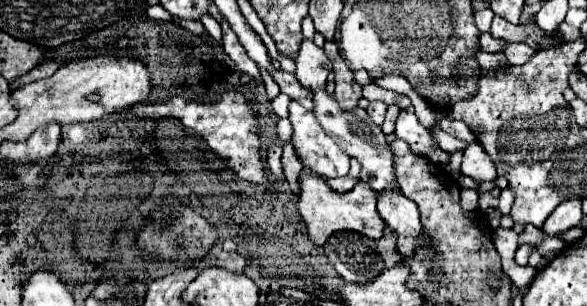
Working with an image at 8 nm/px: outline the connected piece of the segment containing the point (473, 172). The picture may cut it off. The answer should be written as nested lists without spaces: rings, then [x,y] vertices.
[[[471,144],[465,148],[463,162],[461,162],[461,174],[475,178],[477,182],[483,180],[495,180],[495,166],[481,144]]]

